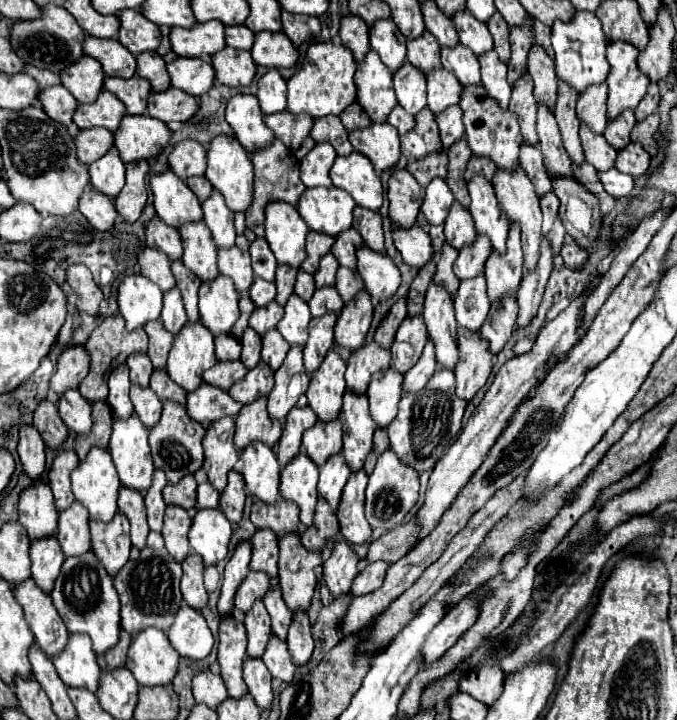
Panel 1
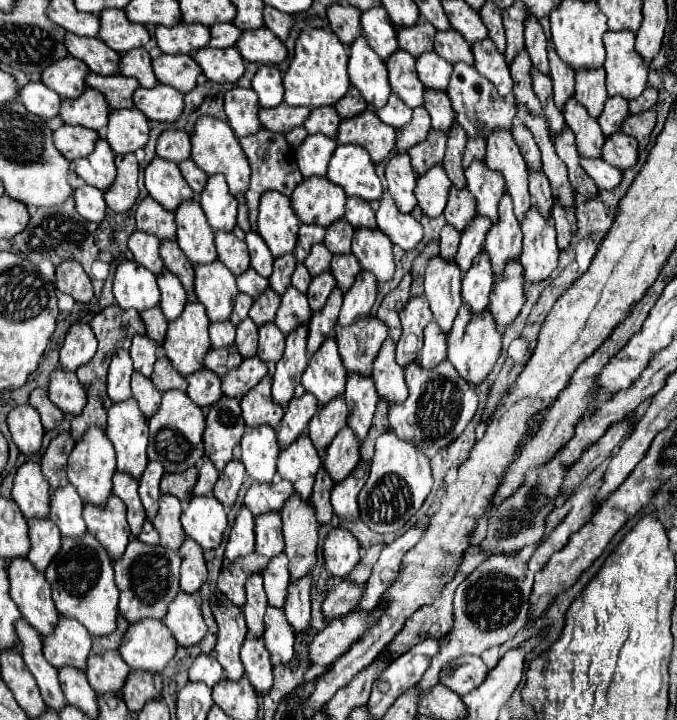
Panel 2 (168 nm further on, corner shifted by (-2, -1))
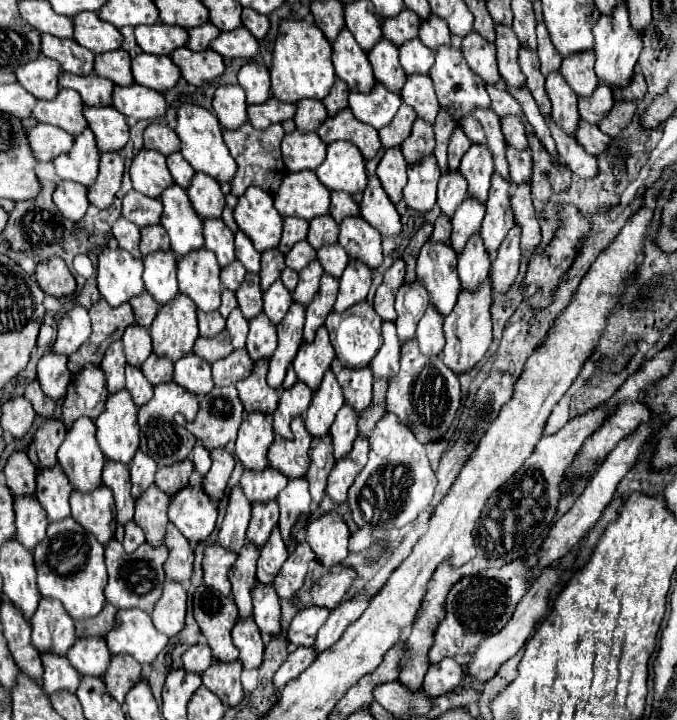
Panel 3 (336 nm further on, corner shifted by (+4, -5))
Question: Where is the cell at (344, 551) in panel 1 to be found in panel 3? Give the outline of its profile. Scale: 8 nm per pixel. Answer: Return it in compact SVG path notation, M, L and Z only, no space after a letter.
M336 512L324 514L306 526L306 542L326 570L336 568L348 556L348 540L348 526Z

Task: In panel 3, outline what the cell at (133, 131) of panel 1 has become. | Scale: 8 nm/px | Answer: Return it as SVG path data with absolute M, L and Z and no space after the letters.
M114 106L86 108L84 116L88 120L88 128L96 136L100 152L120 152L130 140L130 126Z

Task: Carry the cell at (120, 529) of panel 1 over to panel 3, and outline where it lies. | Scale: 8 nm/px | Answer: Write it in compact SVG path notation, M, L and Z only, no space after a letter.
M100 486L90 494L72 492L70 496L72 518L90 534L106 546L114 538L112 522L114 522L114 498L110 488Z

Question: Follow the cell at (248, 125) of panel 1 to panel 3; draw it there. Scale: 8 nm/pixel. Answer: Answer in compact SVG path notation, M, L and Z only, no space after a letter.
M238 84L220 86L214 94L212 106L214 106L214 112L216 112L222 128L226 128L226 130L240 128L244 122L248 122L246 94L242 92L242 88Z

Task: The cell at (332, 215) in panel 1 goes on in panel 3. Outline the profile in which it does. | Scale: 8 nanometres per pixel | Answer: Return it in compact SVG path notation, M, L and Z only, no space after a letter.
M312 170L288 172L274 198L274 208L282 218L296 216L312 220L330 210L330 190L316 178Z

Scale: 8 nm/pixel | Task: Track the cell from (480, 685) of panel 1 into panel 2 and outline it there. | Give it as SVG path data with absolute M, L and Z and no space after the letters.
M460 656L452 668L440 672L440 682L458 696L464 696L472 688L478 688L484 682L486 674L488 666L478 656Z

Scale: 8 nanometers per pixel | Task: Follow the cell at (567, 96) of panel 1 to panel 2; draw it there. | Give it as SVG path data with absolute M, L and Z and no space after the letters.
M550 46L548 48L548 62L550 62L550 78L554 82L554 102L562 110L564 102L574 94L574 72L564 64L556 50Z

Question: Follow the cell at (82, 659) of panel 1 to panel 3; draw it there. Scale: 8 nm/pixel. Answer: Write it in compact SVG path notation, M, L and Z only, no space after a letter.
M42 598L36 614L30 618L32 644L38 652L66 656L78 640L74 632L74 620L66 614L58 600Z

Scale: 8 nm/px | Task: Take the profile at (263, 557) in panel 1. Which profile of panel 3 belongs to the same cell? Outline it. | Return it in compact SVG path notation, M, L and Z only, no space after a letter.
M276 500L266 504L252 504L252 520L248 526L248 542L262 548L272 530L278 526L278 504Z

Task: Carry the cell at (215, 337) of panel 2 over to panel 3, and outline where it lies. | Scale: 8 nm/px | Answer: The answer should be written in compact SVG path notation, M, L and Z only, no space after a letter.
M198 310L198 326L200 326L200 336L218 336L226 328L226 320L220 316L220 312L200 312Z

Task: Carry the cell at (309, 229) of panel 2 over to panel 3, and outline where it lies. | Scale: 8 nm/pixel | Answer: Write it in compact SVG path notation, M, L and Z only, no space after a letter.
M284 218L284 232L282 232L282 242L278 246L280 252L290 252L290 248L298 240L306 240L308 232L308 222L302 218Z

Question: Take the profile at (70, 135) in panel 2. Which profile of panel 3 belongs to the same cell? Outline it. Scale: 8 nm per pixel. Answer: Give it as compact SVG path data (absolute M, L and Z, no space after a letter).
M36 124L32 130L28 130L28 138L34 156L40 162L52 162L54 156L70 152L70 148L74 146L74 138L68 132L62 132L60 128L54 128L50 124Z

